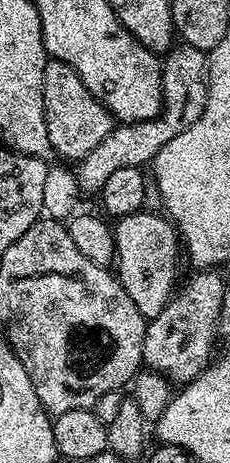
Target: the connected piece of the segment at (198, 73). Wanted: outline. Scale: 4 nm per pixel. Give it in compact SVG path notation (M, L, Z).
M183 42L177 43L168 49L162 60L164 74L164 103L162 114L154 120L144 120L141 124L125 124L113 127L112 133L86 158L82 158L75 165L74 173L78 179L78 189L83 193L97 193L103 188L110 174L114 170L123 168L143 169L151 165L152 159L182 130L189 128L198 118L202 118L202 110L206 110L206 98L208 97L208 57L202 50Z

